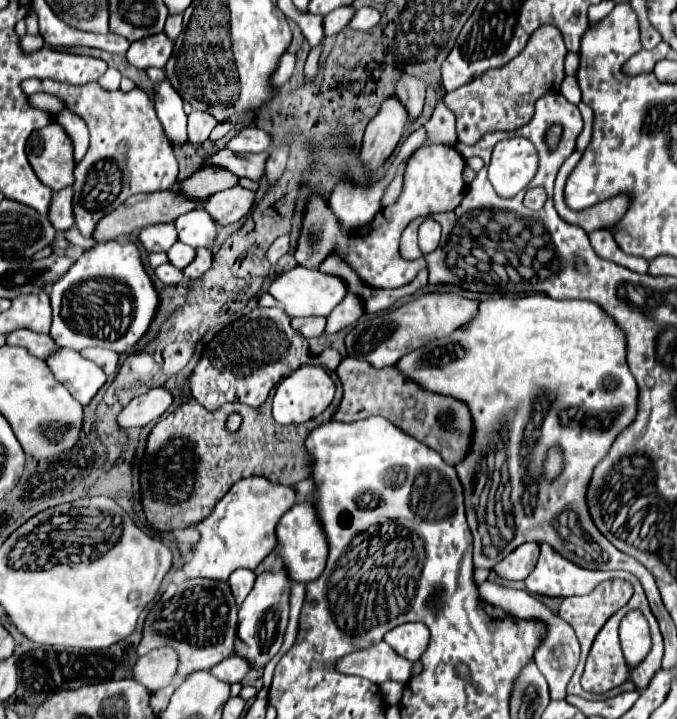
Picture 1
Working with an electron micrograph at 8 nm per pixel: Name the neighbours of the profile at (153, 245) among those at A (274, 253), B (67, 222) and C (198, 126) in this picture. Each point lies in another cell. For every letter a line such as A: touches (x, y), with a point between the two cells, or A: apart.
A: apart
B: apart
C: apart

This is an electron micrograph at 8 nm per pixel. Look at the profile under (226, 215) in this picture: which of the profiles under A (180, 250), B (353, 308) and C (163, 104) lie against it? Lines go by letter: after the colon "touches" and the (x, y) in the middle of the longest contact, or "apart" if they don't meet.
A: apart
B: apart
C: apart

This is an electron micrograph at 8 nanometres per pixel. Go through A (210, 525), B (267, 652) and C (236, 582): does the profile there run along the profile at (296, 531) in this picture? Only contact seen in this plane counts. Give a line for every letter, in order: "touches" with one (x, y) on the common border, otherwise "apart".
A: touches (278, 523)
B: touches (288, 574)
C: apart

